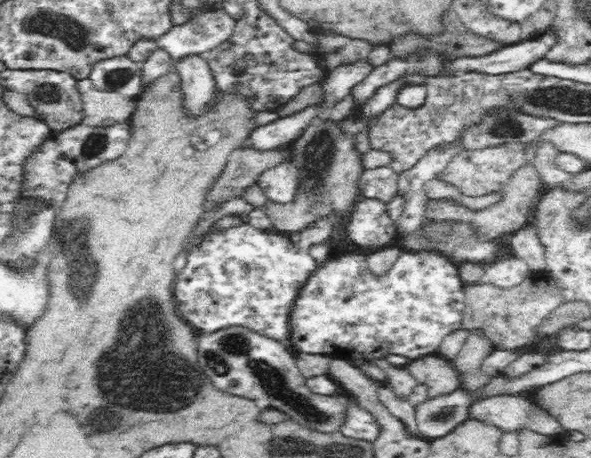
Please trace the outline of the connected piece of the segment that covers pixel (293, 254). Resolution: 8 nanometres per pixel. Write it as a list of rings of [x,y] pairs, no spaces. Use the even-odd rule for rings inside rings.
[[[242,217],[235,225],[209,230],[201,237],[200,243],[189,252],[186,266],[173,282],[173,298],[181,318],[187,320],[201,334],[211,334],[229,327],[245,327],[281,343],[287,354],[296,355],[298,349],[294,344],[290,324],[292,311],[302,288],[322,264],[309,254],[309,247],[312,243],[328,238],[332,228],[333,225],[325,220],[298,233],[273,232],[271,229],[255,228]]]

